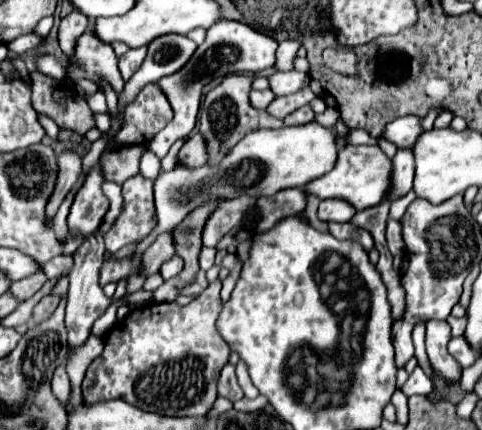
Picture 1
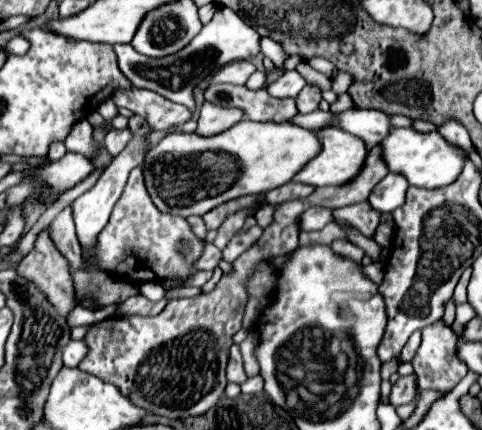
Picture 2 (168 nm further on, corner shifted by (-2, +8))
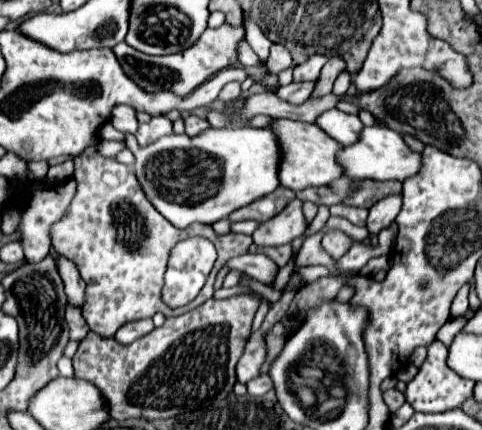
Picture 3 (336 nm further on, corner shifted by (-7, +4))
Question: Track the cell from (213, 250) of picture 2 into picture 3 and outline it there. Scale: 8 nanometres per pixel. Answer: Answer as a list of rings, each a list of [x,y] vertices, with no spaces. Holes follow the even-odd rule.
[[[244,254],[244,256],[232,258],[228,262],[228,266],[246,272],[250,278],[254,278],[254,280],[270,286],[270,288],[274,284],[276,274],[278,274],[278,266],[264,254]]]

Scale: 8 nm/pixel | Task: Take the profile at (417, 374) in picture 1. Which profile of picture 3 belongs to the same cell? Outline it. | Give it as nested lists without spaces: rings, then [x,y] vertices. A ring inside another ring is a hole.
[[[392,388],[392,390],[386,390],[384,394],[382,394],[382,398],[384,398],[384,402],[386,402],[386,406],[390,408],[390,412],[396,412],[404,402],[406,402],[406,398],[404,398],[404,394],[402,392],[398,392],[396,388]]]

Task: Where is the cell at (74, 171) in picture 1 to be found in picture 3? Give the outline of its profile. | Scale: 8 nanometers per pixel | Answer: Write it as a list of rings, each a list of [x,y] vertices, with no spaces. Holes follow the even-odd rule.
[[[68,306],[66,308],[66,322],[68,322],[68,328],[70,328],[70,340],[76,340],[76,342],[80,342],[80,340],[84,340],[84,336],[88,334],[88,324],[86,324],[86,320],[84,320],[84,316],[82,316],[82,310],[78,310],[78,308],[74,308],[74,306]]]

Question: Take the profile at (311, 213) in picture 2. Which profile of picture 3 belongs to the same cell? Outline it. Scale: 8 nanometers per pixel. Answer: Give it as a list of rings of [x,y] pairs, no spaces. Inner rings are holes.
[[[296,198],[278,216],[260,224],[258,230],[252,234],[256,246],[282,246],[302,236],[306,230],[306,220],[302,216],[302,204],[302,200]]]

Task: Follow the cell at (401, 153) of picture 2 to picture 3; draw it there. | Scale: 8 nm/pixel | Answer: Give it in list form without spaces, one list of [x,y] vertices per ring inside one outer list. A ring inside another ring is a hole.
[[[374,126],[374,128],[362,128],[356,144],[344,146],[336,162],[344,168],[344,176],[352,180],[406,180],[408,176],[414,176],[420,170],[420,154],[412,152],[402,136],[390,128]]]

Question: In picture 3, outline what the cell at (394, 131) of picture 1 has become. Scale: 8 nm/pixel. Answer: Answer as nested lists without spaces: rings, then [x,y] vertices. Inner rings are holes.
[[[332,108],[328,112],[324,112],[322,116],[316,118],[316,124],[328,134],[332,136],[334,140],[338,140],[340,144],[348,146],[348,144],[354,144],[360,130],[362,130],[362,122],[358,116],[352,116],[352,114],[346,114],[338,108]]]

